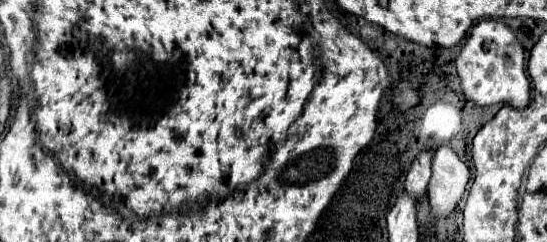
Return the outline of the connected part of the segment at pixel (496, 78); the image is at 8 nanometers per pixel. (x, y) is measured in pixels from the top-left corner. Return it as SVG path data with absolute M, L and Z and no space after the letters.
M493 19L479 21L471 29L455 65L461 79L463 95L475 105L485 107L495 103L507 103L515 109L521 109L529 103L529 79L525 75L523 47L505 23Z

